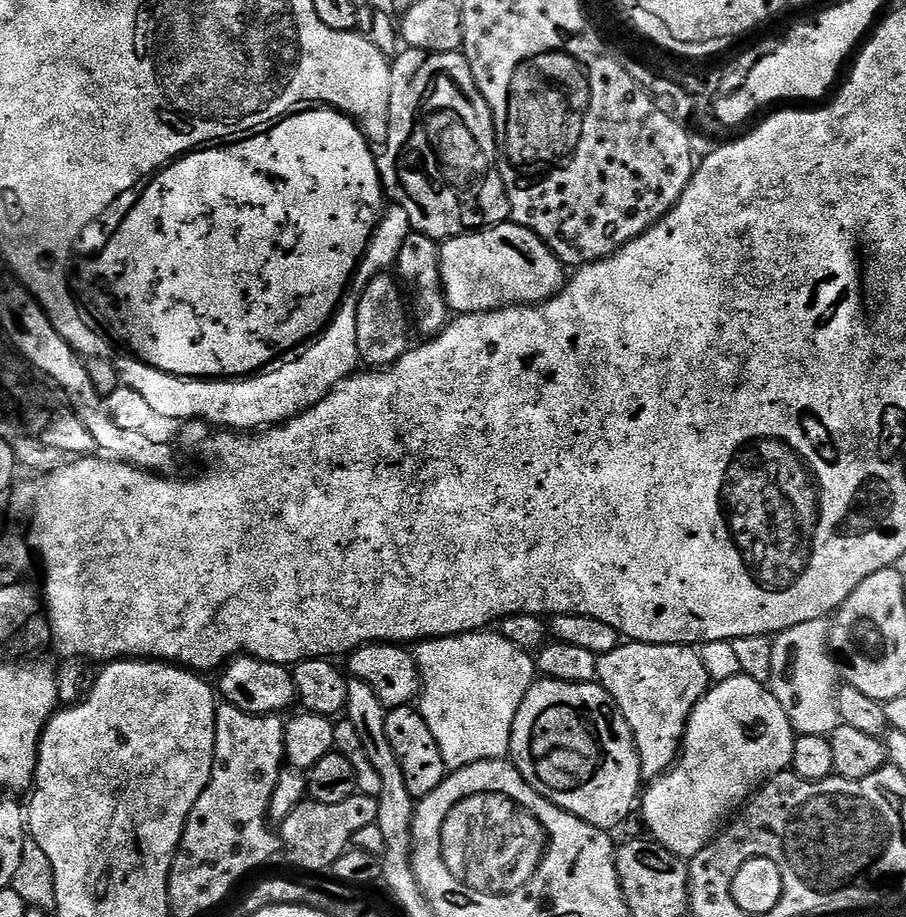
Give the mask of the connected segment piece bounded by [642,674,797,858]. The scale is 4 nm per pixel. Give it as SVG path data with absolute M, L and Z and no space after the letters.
M743 674L713 683L690 714L676 763L643 789L642 812L651 839L676 856L699 856L737 809L779 772L791 769L796 738L771 687Z

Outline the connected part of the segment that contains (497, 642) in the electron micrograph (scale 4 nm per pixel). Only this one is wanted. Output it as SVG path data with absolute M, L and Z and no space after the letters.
M496 630L421 640L415 645L414 655L420 668L418 711L426 726L430 726L438 750L442 750L445 769L455 770L483 760L505 759L512 751L512 727L518 706L522 706L522 698L526 698L538 676L535 659Z

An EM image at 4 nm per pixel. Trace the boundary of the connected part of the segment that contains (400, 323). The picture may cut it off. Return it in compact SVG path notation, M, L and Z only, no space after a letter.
M392 274L374 278L370 282L370 286L366 286L366 290L362 292L362 298L358 302L358 354L360 360L368 363L365 365L372 370L388 368L394 362L398 362L398 358L405 356L410 347L408 324L410 328L410 308L406 303L406 292L401 281Z

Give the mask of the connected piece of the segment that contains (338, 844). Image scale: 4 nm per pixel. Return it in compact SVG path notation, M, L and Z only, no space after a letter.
M359 794L346 798L346 802L323 804L308 798L285 818L279 825L278 835L283 855L288 855L292 864L305 868L308 872L320 872L331 869L342 853L347 852L354 834L370 826L378 818L378 799L374 796Z

